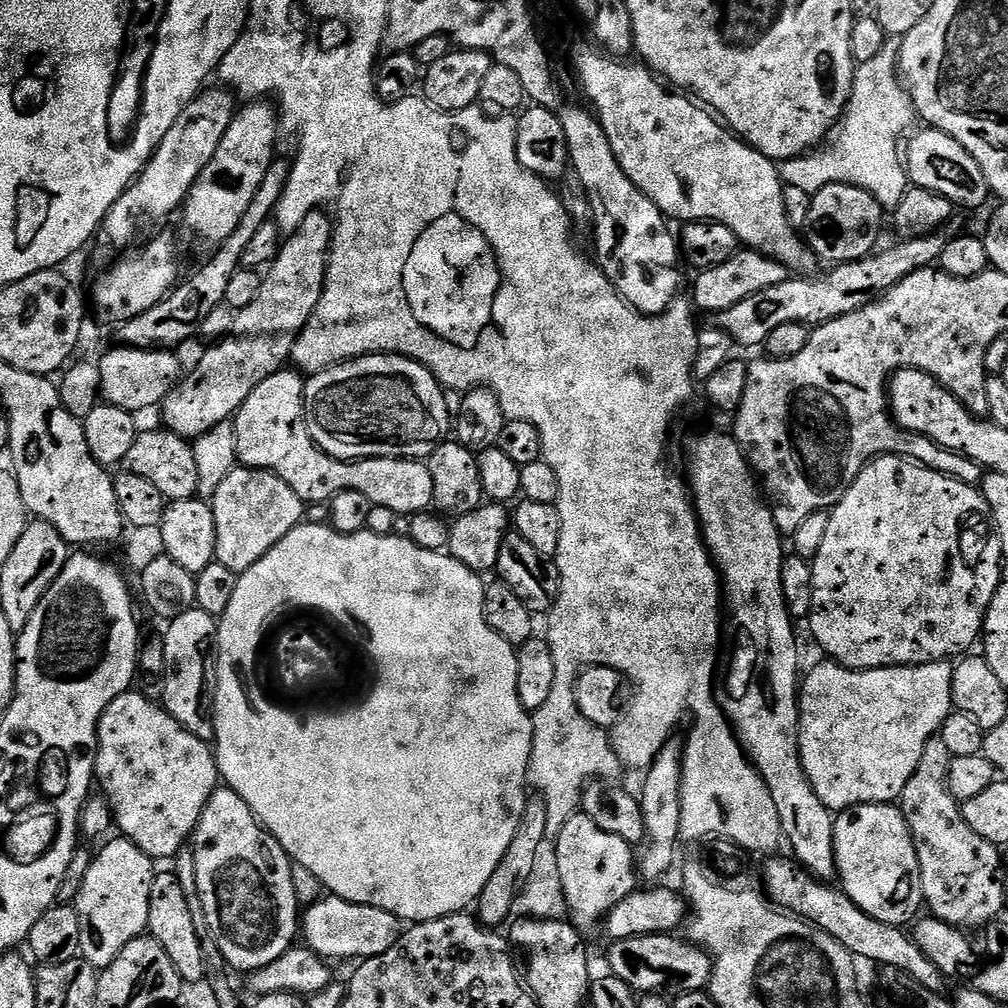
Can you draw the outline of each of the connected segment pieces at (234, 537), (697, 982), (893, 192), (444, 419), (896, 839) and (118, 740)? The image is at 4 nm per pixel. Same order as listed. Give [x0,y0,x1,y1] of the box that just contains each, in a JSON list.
[[210,466,306,574],[608,934,712,998],[779,38,918,210],[304,354,454,460],[834,803,925,926],[95,690,221,861]]

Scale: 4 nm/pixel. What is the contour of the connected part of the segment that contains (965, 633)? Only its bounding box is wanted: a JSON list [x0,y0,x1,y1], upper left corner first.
[807,456,1002,668]

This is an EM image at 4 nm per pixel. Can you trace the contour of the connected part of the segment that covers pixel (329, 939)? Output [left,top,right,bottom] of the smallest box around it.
[302,895,402,962]

